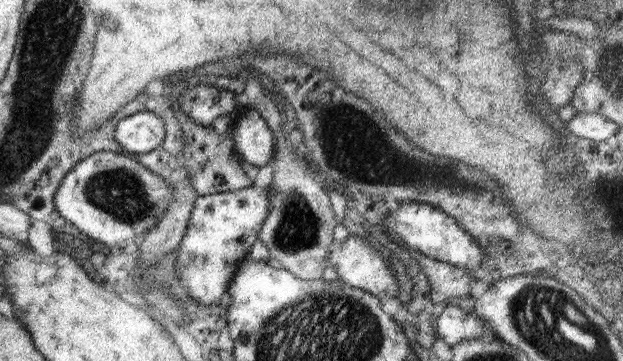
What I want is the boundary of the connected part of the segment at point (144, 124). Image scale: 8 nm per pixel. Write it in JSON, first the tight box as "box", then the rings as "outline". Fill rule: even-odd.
{"box":[115,111,165,154],"outline":[[[141,111],[122,119],[115,126],[115,140],[126,154],[155,150],[165,138],[165,124],[153,112]]]}

